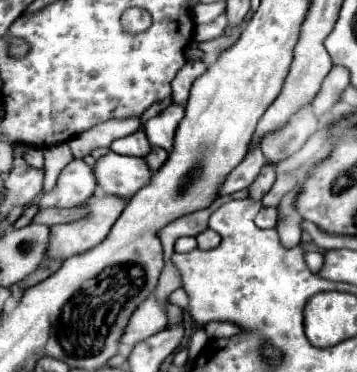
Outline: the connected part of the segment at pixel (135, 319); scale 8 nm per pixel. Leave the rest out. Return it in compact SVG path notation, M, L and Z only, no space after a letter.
M152 294L152 298L146 298L136 312L132 314L132 320L128 322L120 342L128 344L128 346L136 346L138 342L150 338L152 334L164 330L168 326L168 314L166 314L166 304L160 304L156 300L156 296Z

